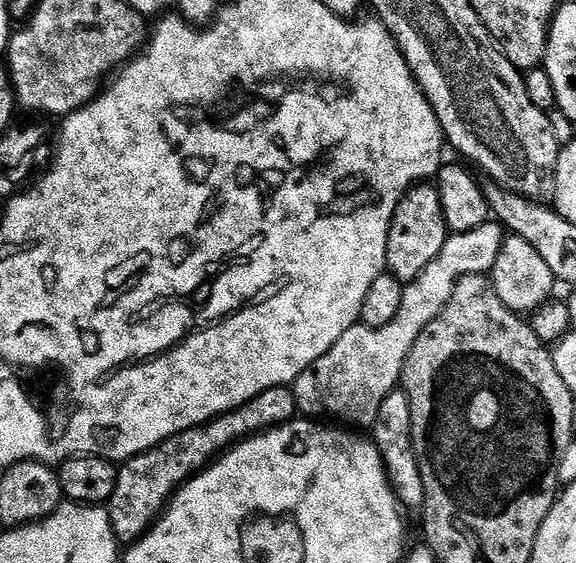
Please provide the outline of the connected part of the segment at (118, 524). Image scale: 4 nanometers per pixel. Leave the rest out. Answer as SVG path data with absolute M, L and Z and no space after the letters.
M288 386L264 391L257 399L245 403L236 411L202 423L189 431L179 431L164 439L157 447L144 451L133 459L124 460L117 472L115 493L109 499L107 510L113 532L122 544L132 545L142 539L161 518L168 502L194 475L205 470L234 445L264 431L292 423L298 418L297 399Z

